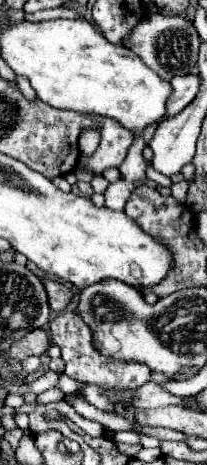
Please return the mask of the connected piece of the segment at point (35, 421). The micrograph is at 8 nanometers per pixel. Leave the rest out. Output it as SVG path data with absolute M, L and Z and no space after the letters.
M30 416L30 432L34 434L40 434L40 432L46 432L48 428L52 428L52 422L42 416Z

